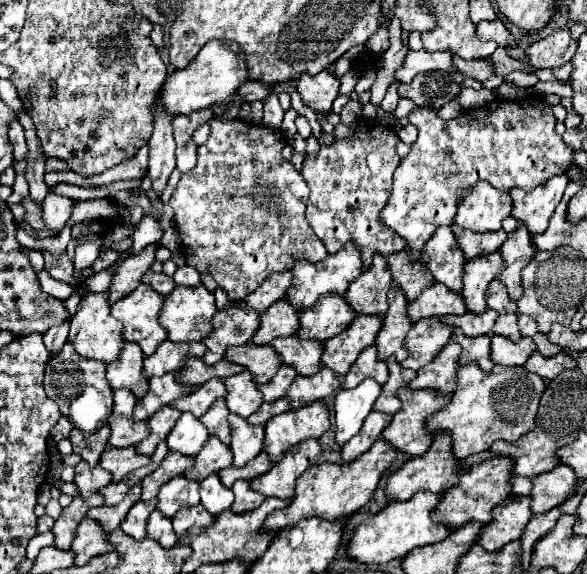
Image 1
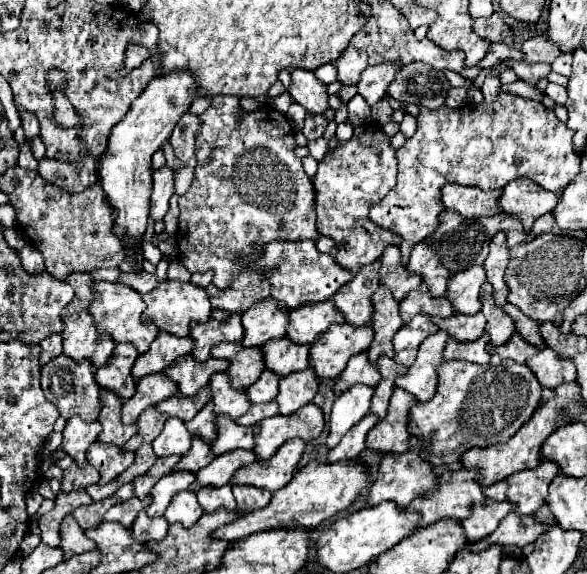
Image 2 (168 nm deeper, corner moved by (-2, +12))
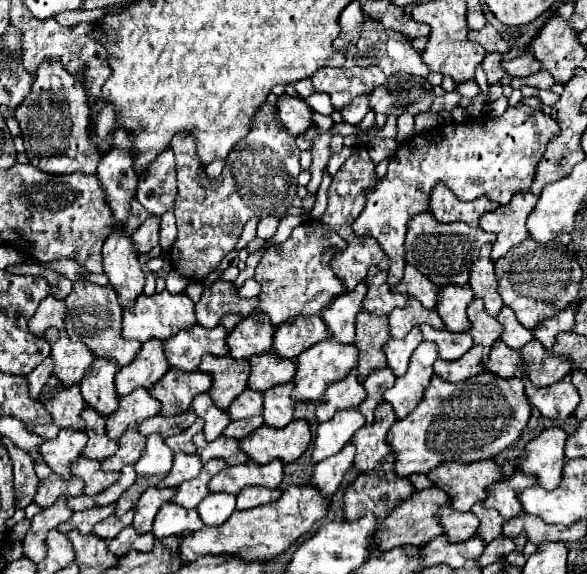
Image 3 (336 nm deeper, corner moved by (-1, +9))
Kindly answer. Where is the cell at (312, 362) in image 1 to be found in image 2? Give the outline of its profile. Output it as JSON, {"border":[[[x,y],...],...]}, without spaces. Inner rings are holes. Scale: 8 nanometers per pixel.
{"border":[[[287,336],[285,338],[275,338],[263,344],[263,354],[265,354],[265,366],[277,374],[291,374],[305,370],[309,366],[309,344],[295,344]]]}

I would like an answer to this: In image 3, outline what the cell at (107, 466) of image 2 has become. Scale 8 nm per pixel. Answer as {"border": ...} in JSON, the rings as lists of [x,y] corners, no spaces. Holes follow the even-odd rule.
{"border":[[[78,457],[70,465],[70,473],[84,481],[84,495],[98,495],[118,479],[118,473],[104,473],[100,469],[100,461],[92,461],[86,457]]]}

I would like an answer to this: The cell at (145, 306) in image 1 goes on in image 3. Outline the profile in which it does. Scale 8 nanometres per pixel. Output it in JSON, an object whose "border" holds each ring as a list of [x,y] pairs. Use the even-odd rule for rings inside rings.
{"border":[[[74,283],[72,293],[66,297],[66,335],[70,341],[82,341],[94,355],[104,359],[114,359],[120,367],[130,363],[138,353],[138,341],[124,341],[122,331],[122,307],[118,307],[118,297],[108,287],[92,285],[92,283]]]}

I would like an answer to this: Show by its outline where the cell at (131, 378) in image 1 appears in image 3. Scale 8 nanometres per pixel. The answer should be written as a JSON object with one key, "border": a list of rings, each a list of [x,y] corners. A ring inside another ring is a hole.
{"border":[[[94,359],[80,381],[80,393],[88,407],[108,417],[118,409],[118,395],[114,391],[114,375],[120,367],[110,367],[102,359]]]}

